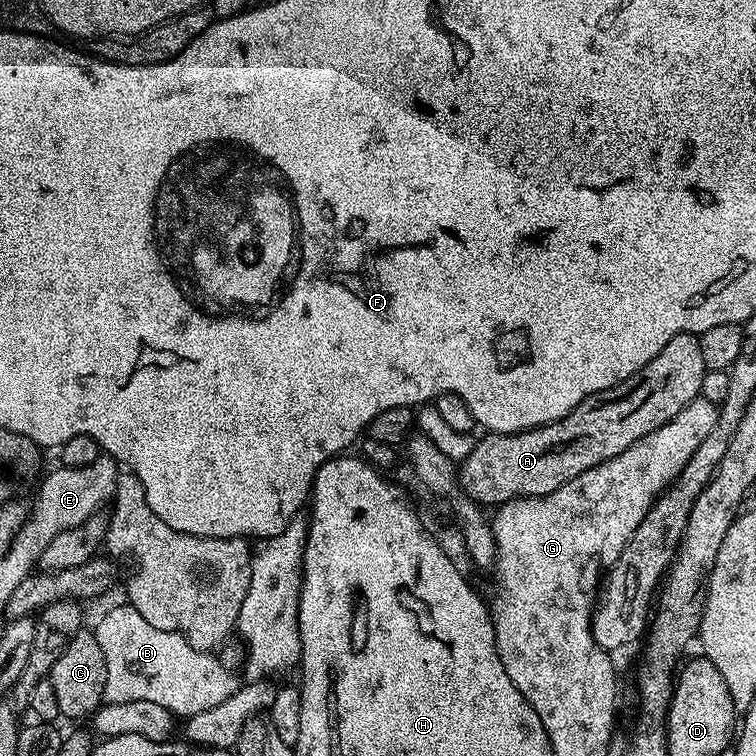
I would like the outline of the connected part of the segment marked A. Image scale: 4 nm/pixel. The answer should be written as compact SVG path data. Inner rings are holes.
M694 332L678 334L670 338L670 342L666 342L658 358L642 366L642 370L638 370L621 384L615 384L610 390L586 397L566 418L541 428L531 428L525 432L511 432L510 434L493 432L484 434L484 437L481 435L477 439L474 450L459 465L459 487L464 494L481 506L488 506L488 504L499 506L508 500L516 500L520 496L549 496L551 492L558 490L558 486L622 454L622 450L634 446L638 438L670 422L670 418L674 418L678 410L682 410L688 403L700 396L705 371L699 335Z

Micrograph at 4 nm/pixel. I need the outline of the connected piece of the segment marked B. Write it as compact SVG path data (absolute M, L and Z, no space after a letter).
M127 602L110 609L94 625L94 631L106 658L104 699L109 704L154 702L166 706L177 718L187 718L218 706L218 702L226 702L237 691L235 678L220 669L213 653L194 650L180 632L150 626Z

